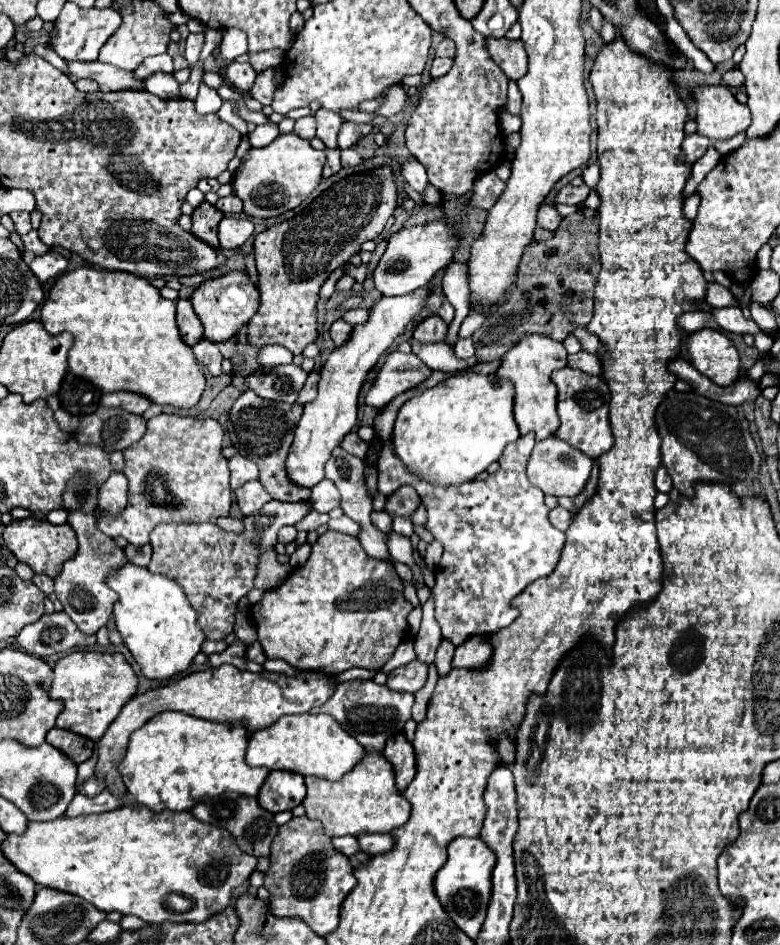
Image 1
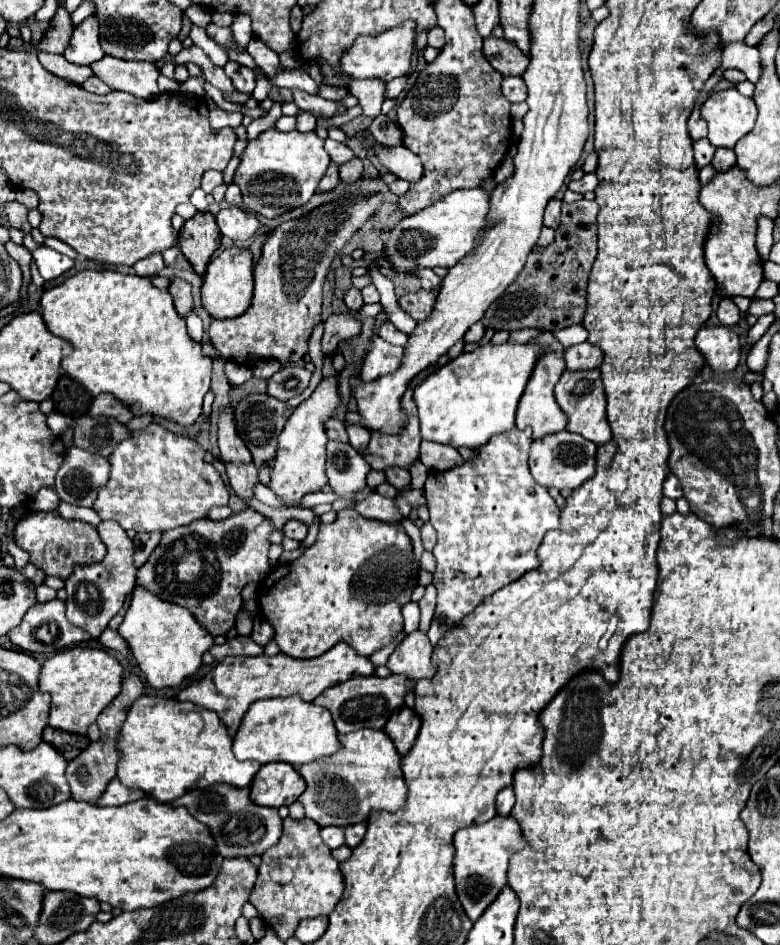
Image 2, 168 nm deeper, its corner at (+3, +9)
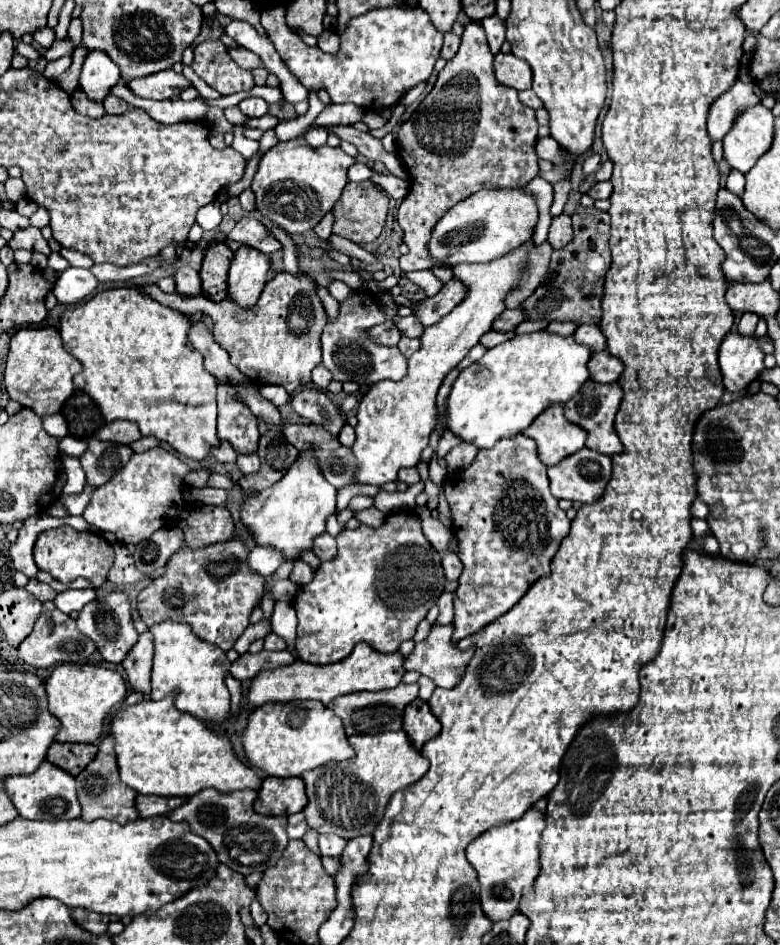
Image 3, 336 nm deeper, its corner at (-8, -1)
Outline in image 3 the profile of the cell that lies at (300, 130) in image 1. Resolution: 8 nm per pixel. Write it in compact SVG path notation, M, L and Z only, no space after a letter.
M315 127L315 129L309 129L305 133L305 141L311 145L311 147L321 147L327 143L327 131L323 127Z

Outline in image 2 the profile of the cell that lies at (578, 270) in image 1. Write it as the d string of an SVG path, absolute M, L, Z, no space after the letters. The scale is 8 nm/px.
M576 201L562 205L562 221L556 229L556 239L548 247L536 247L518 279L504 291L504 295L488 307L482 317L486 329L494 331L558 331L582 323L586 313L586 283L596 259L596 201Z

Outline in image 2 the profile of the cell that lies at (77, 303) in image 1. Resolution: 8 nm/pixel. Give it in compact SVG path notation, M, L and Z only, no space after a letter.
M84 269L68 277L62 285L48 289L40 305L46 327L72 343L72 353L62 361L64 371L92 395L102 391L112 393L126 403L134 415L160 415L180 425L192 425L202 413L202 399L210 389L212 361L204 357L200 343L190 341L186 323L174 309L172 295L156 289L148 277L124 275L112 269Z

